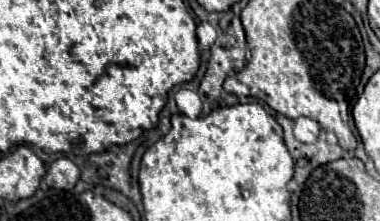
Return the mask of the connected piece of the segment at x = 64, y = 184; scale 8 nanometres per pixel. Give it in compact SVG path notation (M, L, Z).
M60 158L56 162L50 164L46 176L44 176L44 182L50 186L50 188L58 188L58 190L72 190L74 184L78 182L80 178L80 170L78 166L68 160L68 158Z

